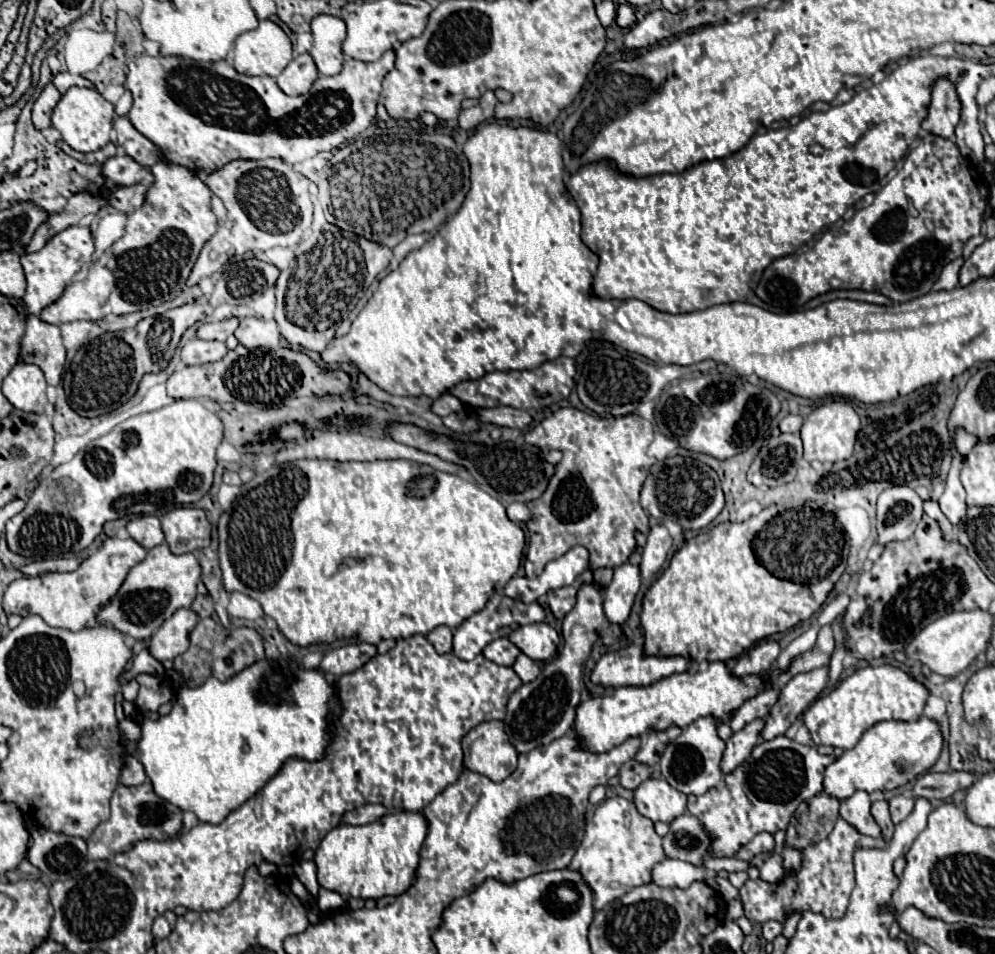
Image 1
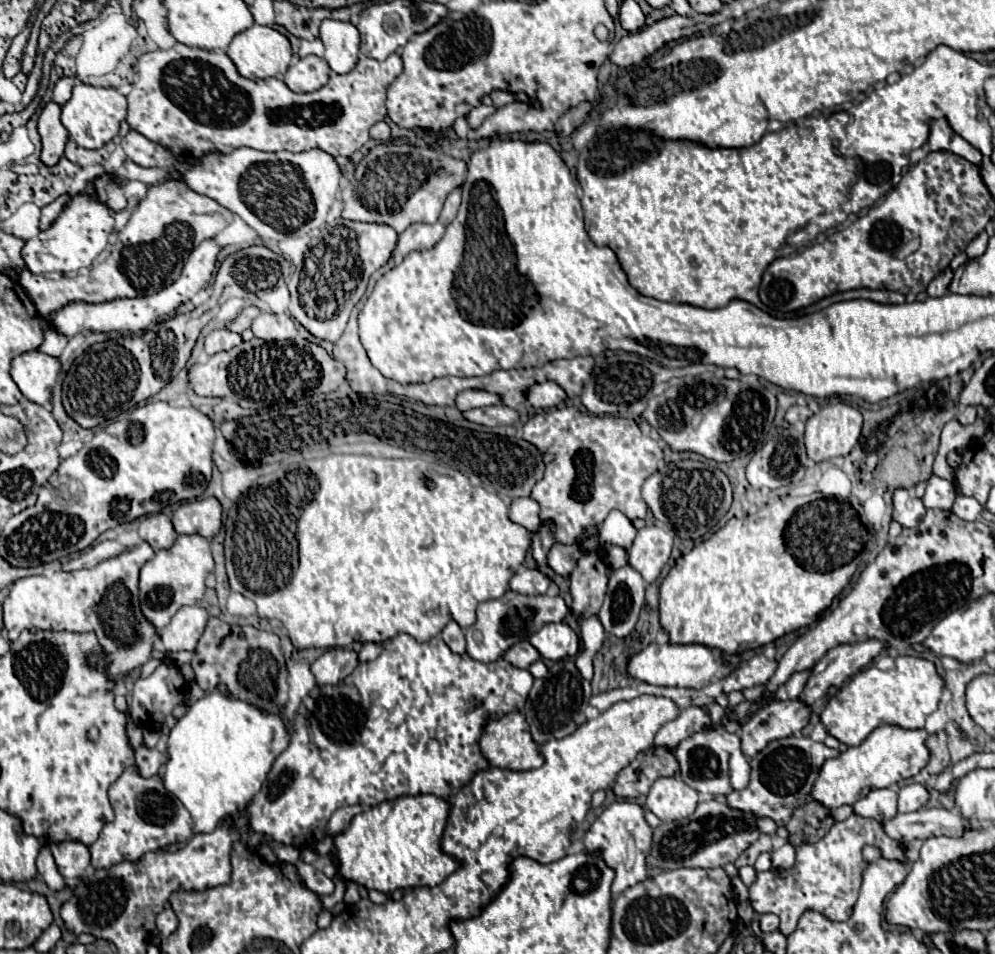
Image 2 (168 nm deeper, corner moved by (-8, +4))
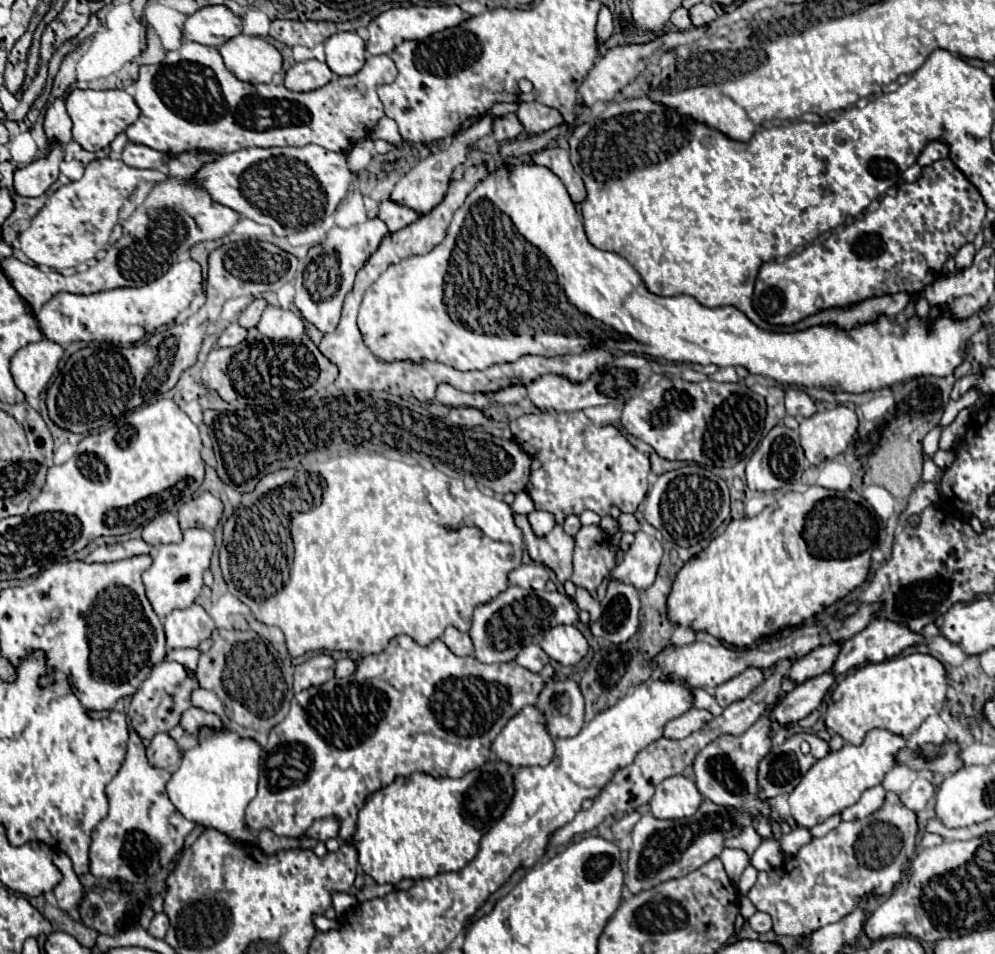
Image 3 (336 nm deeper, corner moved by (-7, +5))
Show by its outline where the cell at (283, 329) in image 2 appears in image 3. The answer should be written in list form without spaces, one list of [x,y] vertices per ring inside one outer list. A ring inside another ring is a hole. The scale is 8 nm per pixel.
[[[277,306],[265,308],[257,330],[271,340],[293,340],[293,338],[303,336],[305,332],[303,320],[295,312],[283,310]]]

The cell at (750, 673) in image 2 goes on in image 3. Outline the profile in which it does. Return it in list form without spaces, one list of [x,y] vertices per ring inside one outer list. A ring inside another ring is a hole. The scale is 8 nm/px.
[[[747,668],[745,672],[741,672],[739,676],[723,682],[721,686],[717,686],[717,702],[721,708],[749,696],[757,686],[761,686],[763,682],[763,672],[757,668]]]

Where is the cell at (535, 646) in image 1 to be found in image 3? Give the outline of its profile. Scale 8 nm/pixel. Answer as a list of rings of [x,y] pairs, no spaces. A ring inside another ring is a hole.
[[[555,626],[541,642],[549,658],[563,666],[575,666],[587,654],[587,640],[575,626]]]

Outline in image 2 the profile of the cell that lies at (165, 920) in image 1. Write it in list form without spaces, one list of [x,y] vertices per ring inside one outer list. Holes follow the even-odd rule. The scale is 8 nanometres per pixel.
[[[164,909],[158,917],[156,917],[156,925],[158,925],[158,931],[162,937],[168,937],[170,933],[176,931],[178,927],[178,917],[174,915],[172,909]]]

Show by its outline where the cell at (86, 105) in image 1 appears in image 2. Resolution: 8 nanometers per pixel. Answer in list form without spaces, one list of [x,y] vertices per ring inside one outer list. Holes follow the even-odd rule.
[[[76,83],[70,101],[62,107],[62,125],[68,129],[70,139],[84,149],[100,149],[112,141],[120,131],[120,121],[126,117],[126,97],[112,87],[94,87],[86,83]]]

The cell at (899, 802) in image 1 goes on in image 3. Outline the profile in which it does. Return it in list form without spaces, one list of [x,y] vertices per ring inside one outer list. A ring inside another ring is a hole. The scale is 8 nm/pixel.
[[[919,776],[919,778],[913,780],[913,784],[909,786],[909,790],[901,794],[901,802],[903,802],[907,808],[919,812],[919,810],[923,810],[923,808],[927,806],[927,802],[929,802],[933,796],[935,796],[935,788],[931,786],[931,782],[929,782],[927,778],[921,778],[921,776]]]

